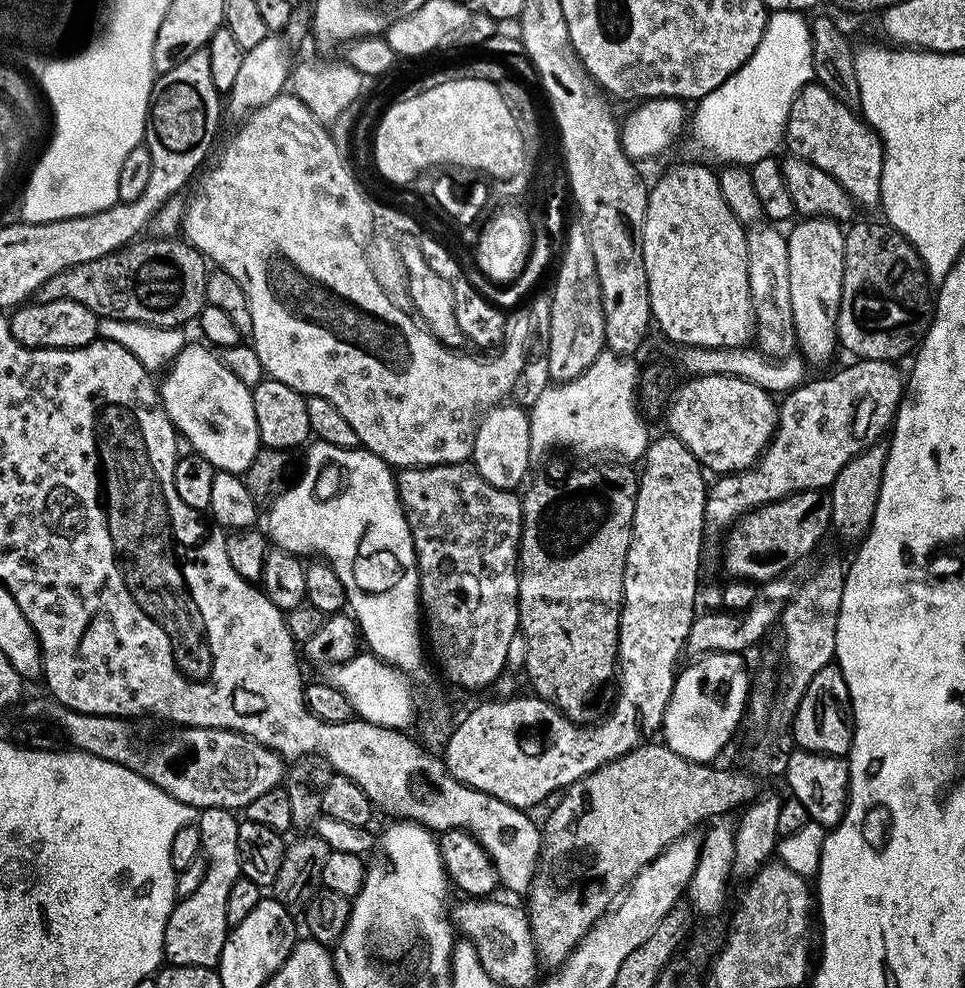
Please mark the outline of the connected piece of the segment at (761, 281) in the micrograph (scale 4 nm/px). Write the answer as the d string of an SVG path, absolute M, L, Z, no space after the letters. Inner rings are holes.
M757 222L745 231L746 262L748 263L748 285L752 299L752 318L754 321L754 340L760 351L768 358L783 358L793 355L797 349L794 310L790 302L790 250L787 235L779 232L772 222Z

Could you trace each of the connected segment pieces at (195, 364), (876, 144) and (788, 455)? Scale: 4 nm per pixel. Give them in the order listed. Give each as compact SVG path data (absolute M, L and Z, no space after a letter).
M185 343L163 373L164 381L161 379L158 384L160 400L177 433L193 443L195 455L205 456L221 472L243 474L262 447L254 418L252 389L242 386L226 370L211 347L200 344Z
M811 82L793 100L785 130L787 151L824 169L852 196L857 205L868 208L880 203L884 145L880 136L855 112L844 106L826 88Z
M857 359L856 364L852 364L849 368L844 368L841 372L836 372L833 376L828 376L825 380L812 380L798 385L797 388L791 389L779 401L778 415L776 418L776 430L772 433L772 438L768 442L768 447L760 453L760 459L756 461L755 465L747 468L744 472L730 472L719 477L720 480L716 485L711 485L708 493L708 501L704 503L704 522L709 533L720 532L732 527L741 516L746 515L747 512L752 512L755 508L760 508L763 504L772 504L775 500L783 500L795 494L795 492L814 492L817 490L827 490L831 488L834 478L838 474L838 470L842 470L842 466L846 466L846 462L850 462L850 458L854 458L859 452L863 452L865 448L877 443L881 439L880 435L887 433L891 429L895 419L896 411L900 409L900 402L904 398L904 390L906 387L905 377L900 376L900 372L895 363L890 360L862 360Z

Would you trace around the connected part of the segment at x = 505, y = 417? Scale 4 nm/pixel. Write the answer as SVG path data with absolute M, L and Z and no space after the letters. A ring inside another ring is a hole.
M502 402L487 409L477 423L475 442L472 447L473 467L498 489L513 491L523 480L529 466L530 457L529 413L509 402Z

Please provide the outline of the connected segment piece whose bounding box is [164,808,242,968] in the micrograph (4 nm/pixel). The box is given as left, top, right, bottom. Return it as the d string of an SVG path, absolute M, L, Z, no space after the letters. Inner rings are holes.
M206 808L199 813L200 847L206 852L208 848L209 856L206 860L204 883L193 896L183 897L177 903L166 922L164 958L169 965L216 968L222 958L222 946L230 931L230 913L226 893L233 882L239 880L242 875L238 854L240 820L232 816L235 815L226 808Z

